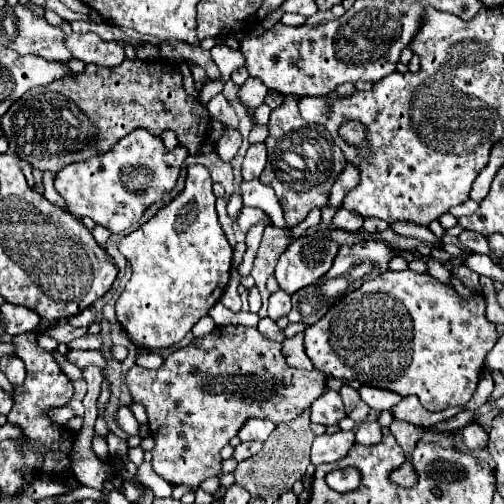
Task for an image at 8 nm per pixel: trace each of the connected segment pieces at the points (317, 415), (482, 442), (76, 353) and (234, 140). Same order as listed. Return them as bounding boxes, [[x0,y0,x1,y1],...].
[[310,390,346,426],[462,424,488,452],[66,350,106,368],[214,130,242,162]]

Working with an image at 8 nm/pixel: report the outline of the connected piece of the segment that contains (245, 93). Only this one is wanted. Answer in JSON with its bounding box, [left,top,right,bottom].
[238,78,268,110]

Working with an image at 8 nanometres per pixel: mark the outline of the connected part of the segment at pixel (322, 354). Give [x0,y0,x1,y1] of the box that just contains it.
[306,270,498,412]

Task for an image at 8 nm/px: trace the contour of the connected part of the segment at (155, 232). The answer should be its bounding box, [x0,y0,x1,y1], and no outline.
[116,164,232,348]

